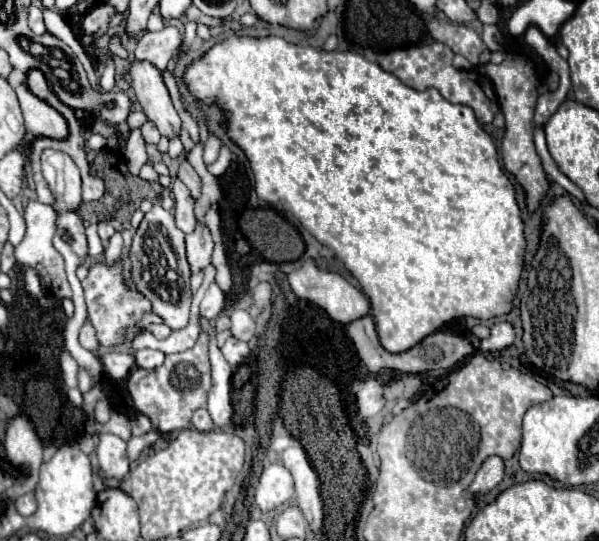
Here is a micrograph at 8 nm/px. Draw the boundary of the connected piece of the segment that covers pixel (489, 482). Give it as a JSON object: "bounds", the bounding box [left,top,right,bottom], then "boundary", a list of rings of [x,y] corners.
{"bounds":[468,456,504,496],"boundary":[[[490,456],[482,464],[482,468],[478,470],[478,474],[476,474],[474,482],[470,484],[468,492],[474,494],[474,496],[484,496],[486,492],[490,492],[492,488],[496,488],[500,484],[502,476],[504,476],[504,462],[502,462],[502,458]]]}

